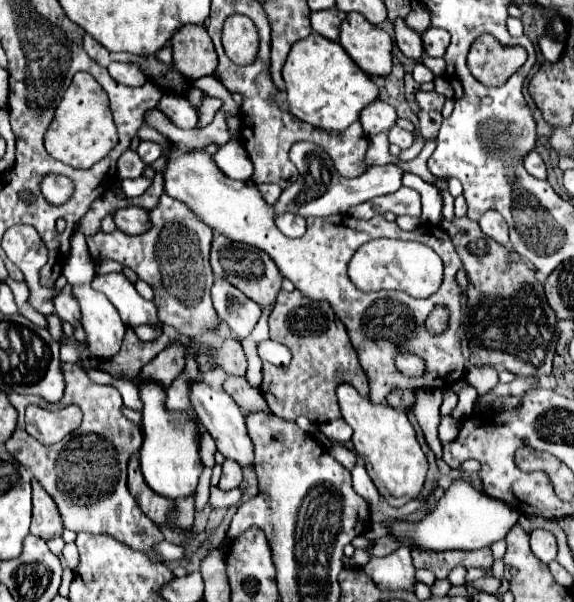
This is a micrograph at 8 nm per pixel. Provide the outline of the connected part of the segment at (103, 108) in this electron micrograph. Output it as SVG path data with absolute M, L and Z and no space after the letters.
M75 73L69 89L63 95L63 101L55 111L55 121L47 129L45 149L65 165L87 169L103 159L117 142L117 129L105 91L89 73Z

